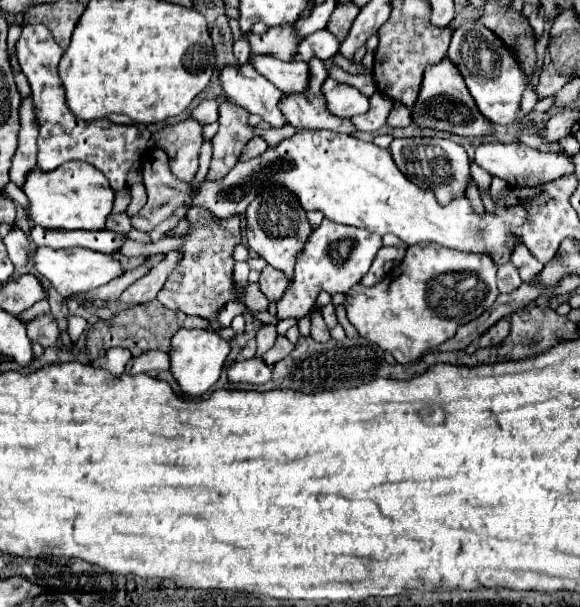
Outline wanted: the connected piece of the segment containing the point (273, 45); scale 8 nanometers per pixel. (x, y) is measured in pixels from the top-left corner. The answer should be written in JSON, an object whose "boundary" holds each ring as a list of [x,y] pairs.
{"boundary":[[[292,25],[270,29],[264,35],[250,35],[248,31],[242,33],[242,37],[250,43],[250,55],[272,55],[280,61],[292,61],[292,53],[298,49]]]}

